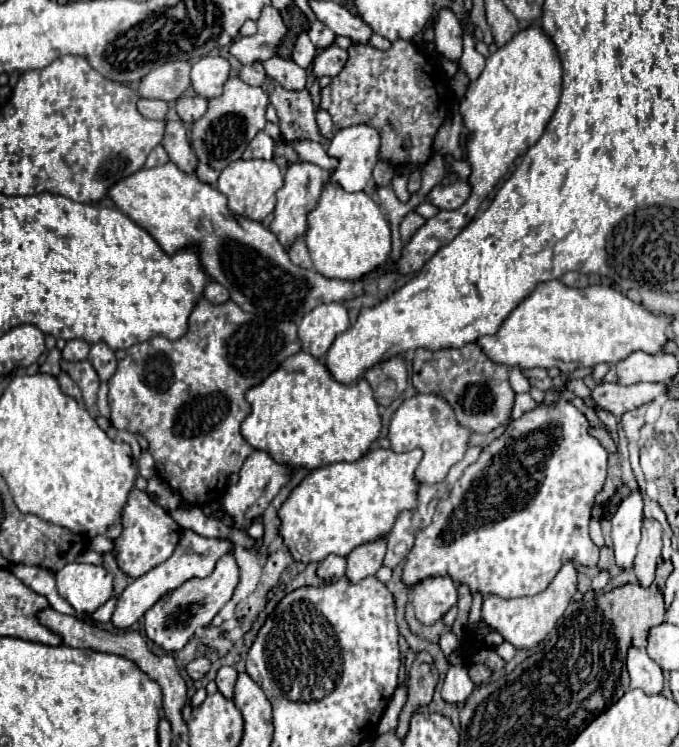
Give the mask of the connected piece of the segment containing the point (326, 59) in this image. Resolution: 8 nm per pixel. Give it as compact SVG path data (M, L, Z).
M330 45L314 59L314 75L316 77L322 77L322 75L336 77L342 71L346 61L348 61L348 51L338 45Z

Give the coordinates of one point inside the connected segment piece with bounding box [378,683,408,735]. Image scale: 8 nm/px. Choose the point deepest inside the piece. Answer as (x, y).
(389, 720)

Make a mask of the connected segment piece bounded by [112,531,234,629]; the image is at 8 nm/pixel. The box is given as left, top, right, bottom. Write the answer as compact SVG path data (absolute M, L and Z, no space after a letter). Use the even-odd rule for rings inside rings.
M184 531L182 537L180 537L180 543L176 545L172 557L168 561L160 563L158 567L154 567L146 575L138 577L132 585L128 585L124 589L124 593L120 593L116 611L112 615L112 623L120 629L128 629L134 621L138 621L168 591L182 587L192 577L208 577L214 571L218 559L226 553L232 553L232 549L234 549L234 545L232 545L230 539L208 539L208 537L200 537L192 531Z

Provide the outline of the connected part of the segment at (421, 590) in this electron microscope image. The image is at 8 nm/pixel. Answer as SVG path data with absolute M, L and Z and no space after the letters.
M426 577L412 585L412 605L418 621L430 625L438 621L452 605L456 605L456 583L450 577Z

